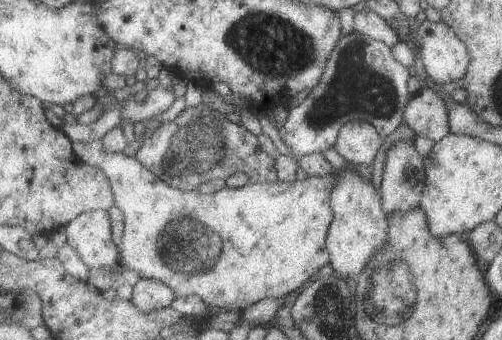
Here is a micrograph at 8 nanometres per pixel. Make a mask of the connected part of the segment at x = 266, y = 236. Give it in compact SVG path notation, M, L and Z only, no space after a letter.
M104 139L76 144L74 150L83 162L99 167L111 179L117 206L123 209L126 217L121 260L142 278L163 281L178 297L199 295L212 309L243 312L263 299L286 298L330 263L326 238L334 217L330 197L337 185L337 172L323 178L309 176L293 183L280 180L248 183L238 189L225 188L211 195L169 185L136 156L107 151Z

